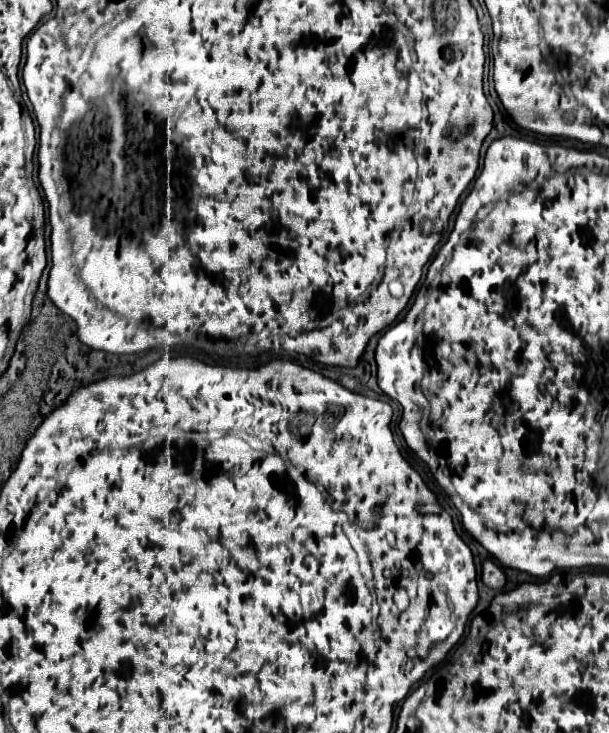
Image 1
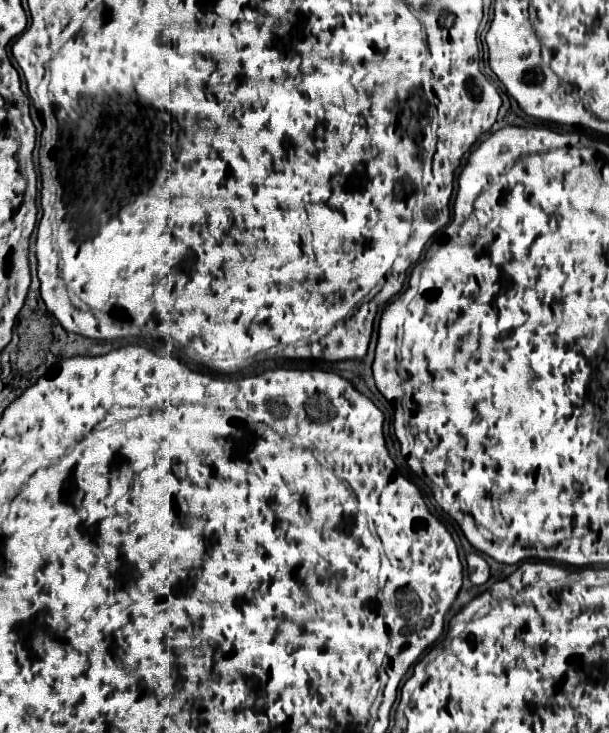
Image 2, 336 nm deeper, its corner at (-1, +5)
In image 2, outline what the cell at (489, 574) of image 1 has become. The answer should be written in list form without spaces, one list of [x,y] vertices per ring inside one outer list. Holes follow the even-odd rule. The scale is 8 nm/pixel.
[[[469,554],[467,566],[469,566],[469,578],[473,584],[485,584],[489,580],[489,564],[479,554]]]

